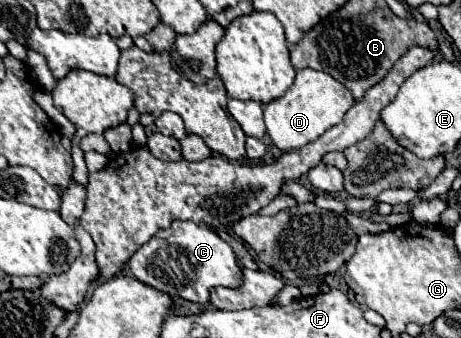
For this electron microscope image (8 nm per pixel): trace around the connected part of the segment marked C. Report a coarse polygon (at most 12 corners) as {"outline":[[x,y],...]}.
{"outline":[[174,220],[136,250],[140,282],[202,306],[238,288],[230,244]]}

